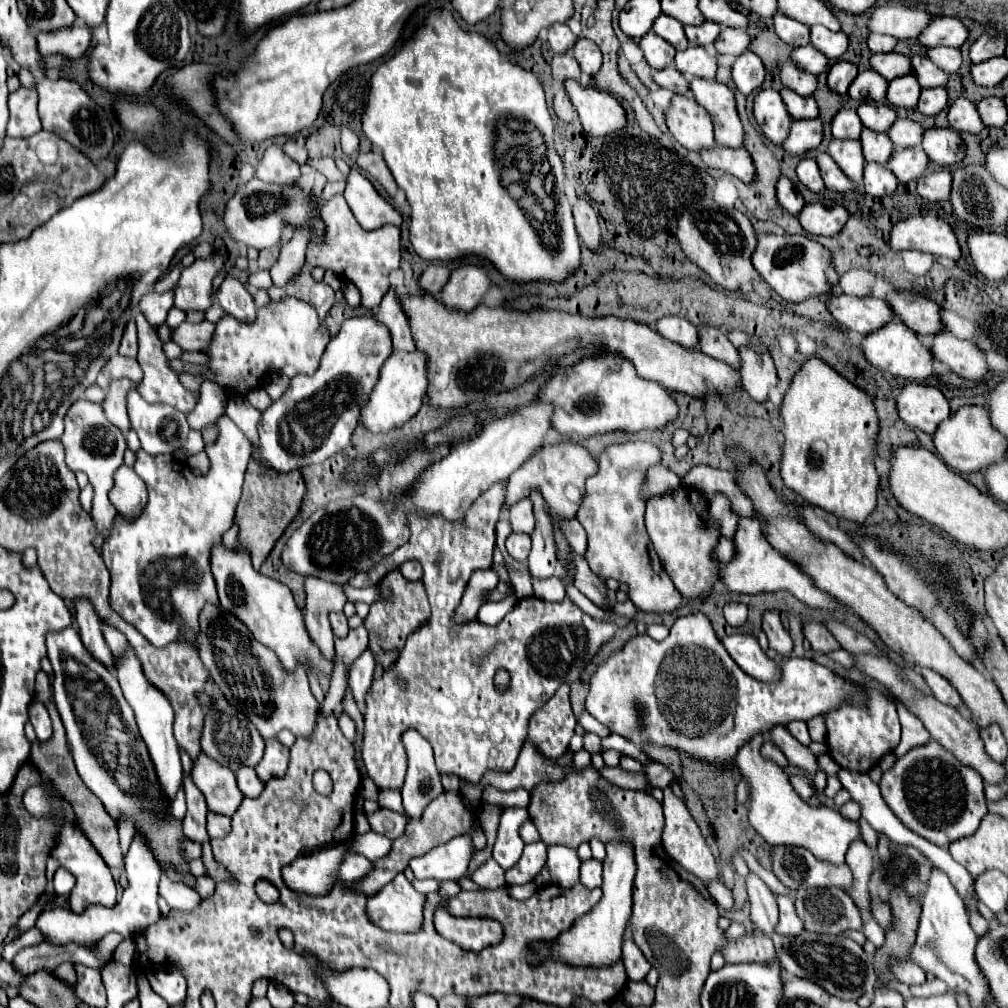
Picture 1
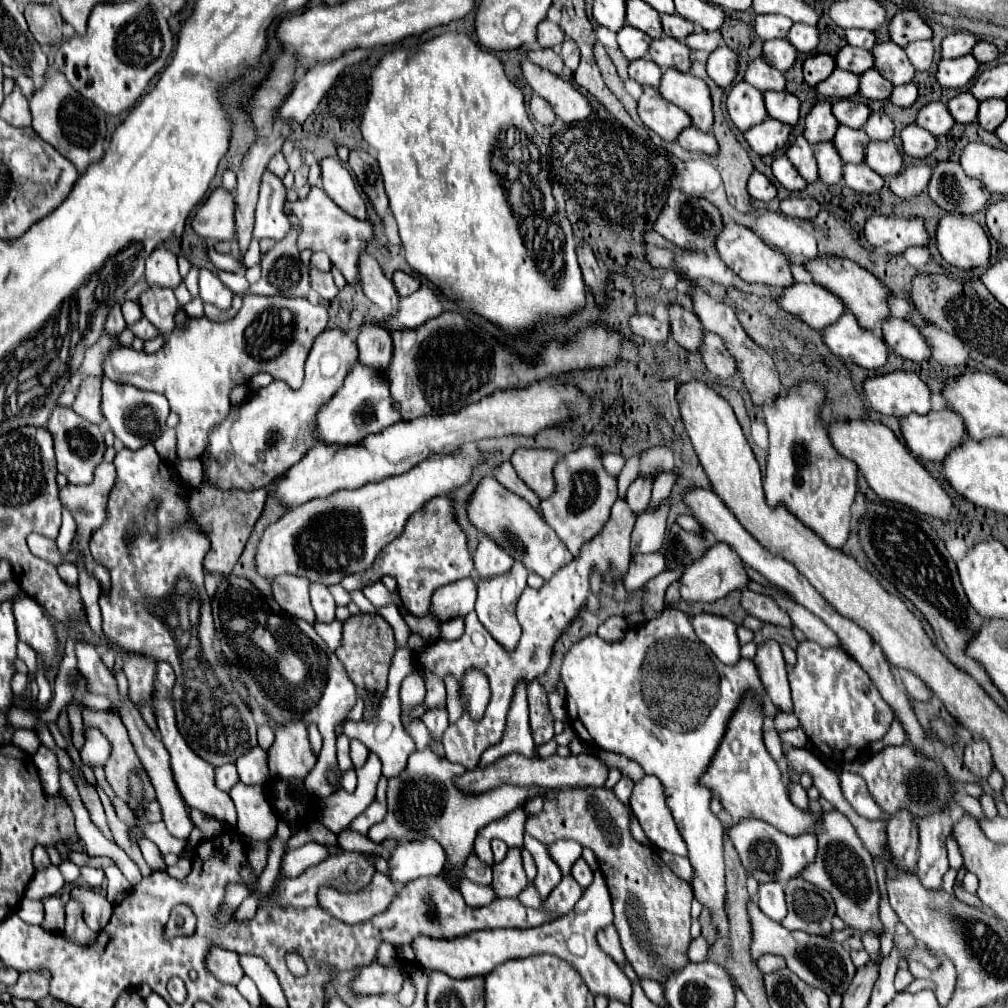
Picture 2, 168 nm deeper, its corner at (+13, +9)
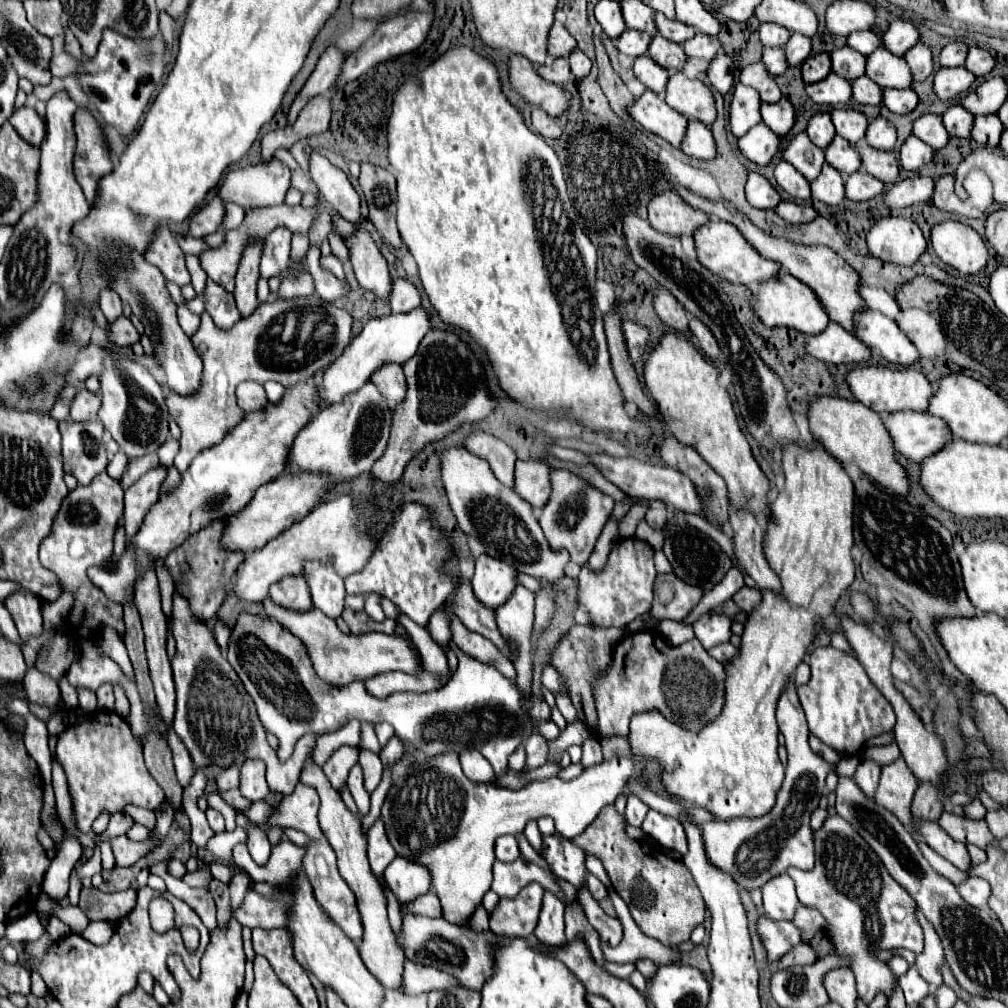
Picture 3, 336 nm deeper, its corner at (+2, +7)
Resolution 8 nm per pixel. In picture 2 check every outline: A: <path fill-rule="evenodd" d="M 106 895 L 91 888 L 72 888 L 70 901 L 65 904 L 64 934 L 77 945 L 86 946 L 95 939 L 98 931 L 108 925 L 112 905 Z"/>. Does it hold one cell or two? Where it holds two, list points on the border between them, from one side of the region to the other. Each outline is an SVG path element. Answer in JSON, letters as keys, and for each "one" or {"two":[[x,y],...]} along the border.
{"A":{"two":[[70,898],[75,897],[81,903],[83,922],[96,933]]}}

